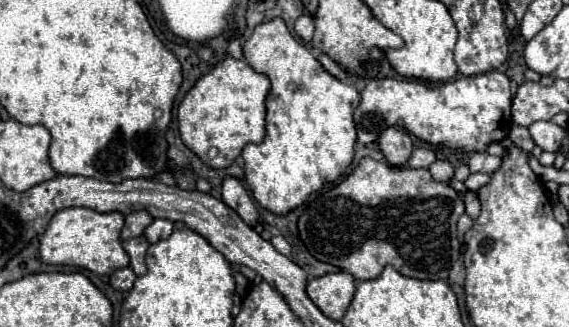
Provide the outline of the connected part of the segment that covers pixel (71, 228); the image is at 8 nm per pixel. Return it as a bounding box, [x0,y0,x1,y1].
[40,208,128,274]

